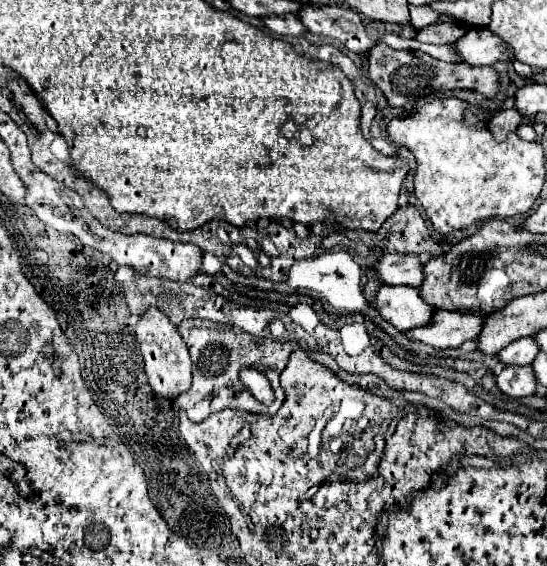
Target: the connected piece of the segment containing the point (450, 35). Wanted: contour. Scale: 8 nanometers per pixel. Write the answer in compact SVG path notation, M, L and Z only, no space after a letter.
M445 20L445 22L425 26L423 30L419 30L419 34L415 38L419 42L429 42L429 44L451 44L451 42L457 42L467 30L469 30L469 26L463 22Z

